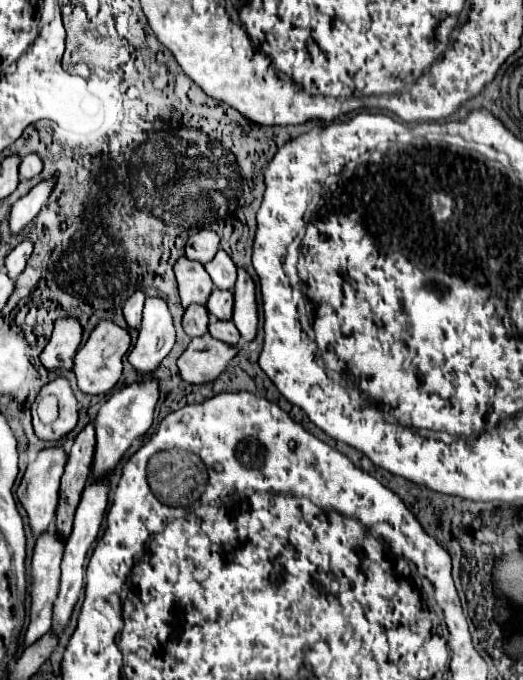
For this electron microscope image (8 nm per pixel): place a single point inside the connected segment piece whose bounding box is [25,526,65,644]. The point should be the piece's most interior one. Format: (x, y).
(46, 565)

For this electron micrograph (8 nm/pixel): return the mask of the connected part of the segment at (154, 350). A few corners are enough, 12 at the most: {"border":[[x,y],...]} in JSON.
{"border":[[163,296],[145,302],[129,362],[153,372],[175,344]]}

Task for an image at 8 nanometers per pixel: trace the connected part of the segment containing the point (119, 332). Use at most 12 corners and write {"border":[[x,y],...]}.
{"border":[[99,322],[75,354],[85,394],[105,394],[121,378],[131,334]]}

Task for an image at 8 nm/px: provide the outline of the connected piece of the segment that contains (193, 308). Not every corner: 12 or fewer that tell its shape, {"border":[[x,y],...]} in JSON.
{"border":[[203,304],[185,310],[187,336],[207,334],[209,310]]}

